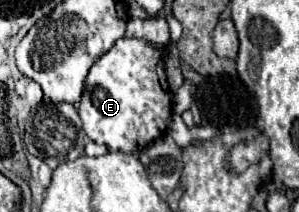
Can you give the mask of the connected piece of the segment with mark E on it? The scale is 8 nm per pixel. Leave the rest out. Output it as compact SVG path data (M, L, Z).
M139 38L117 40L115 46L91 66L79 100L79 116L87 138L91 138L97 144L107 144L111 150L119 150L119 152L143 150L151 140L163 136L171 120L171 94L165 74L163 50Z

